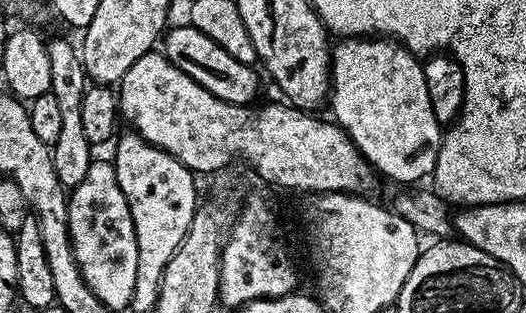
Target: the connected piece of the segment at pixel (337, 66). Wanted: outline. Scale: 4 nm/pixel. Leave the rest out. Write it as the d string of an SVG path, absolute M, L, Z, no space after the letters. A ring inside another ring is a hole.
M362 36L360 38L342 37L341 42L332 47L331 65L329 67L329 76L331 79L331 103L333 102L333 114L338 126L348 132L350 140L361 150L361 155L369 162L370 166L381 170L389 178L394 178L397 182L405 182L401 184L417 184L420 178L428 179L432 175L437 157L439 156L439 148L443 141L442 123L435 120L435 112L431 112L431 96L427 96L427 80L423 80L423 62L420 57L402 46L401 43L390 40L385 36Z

